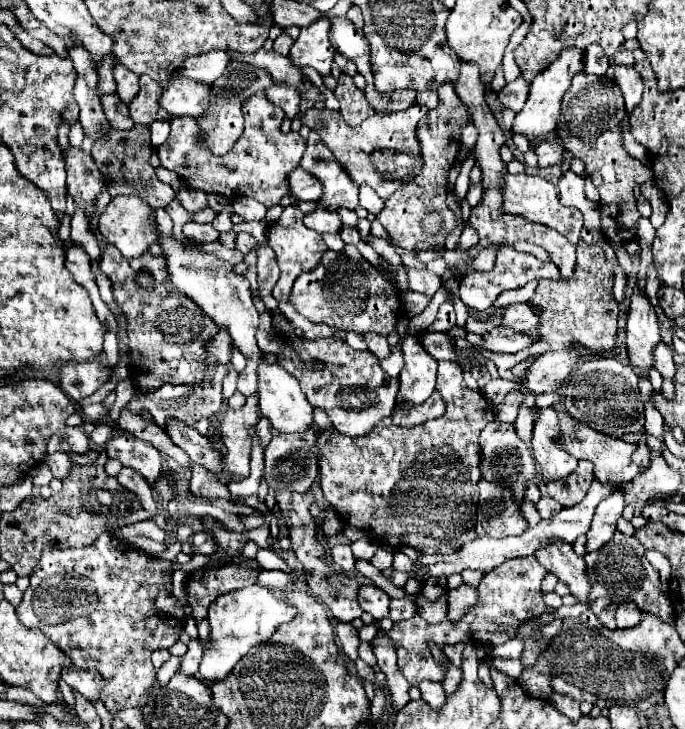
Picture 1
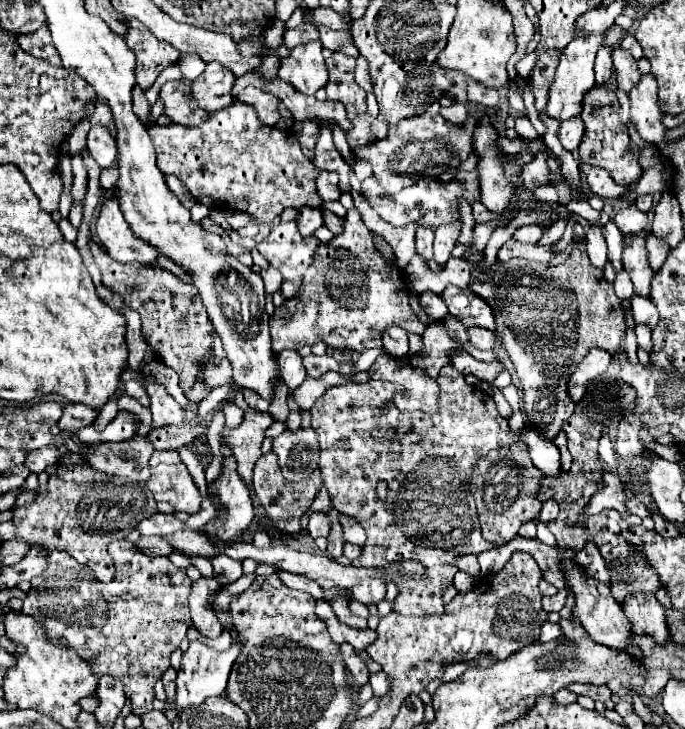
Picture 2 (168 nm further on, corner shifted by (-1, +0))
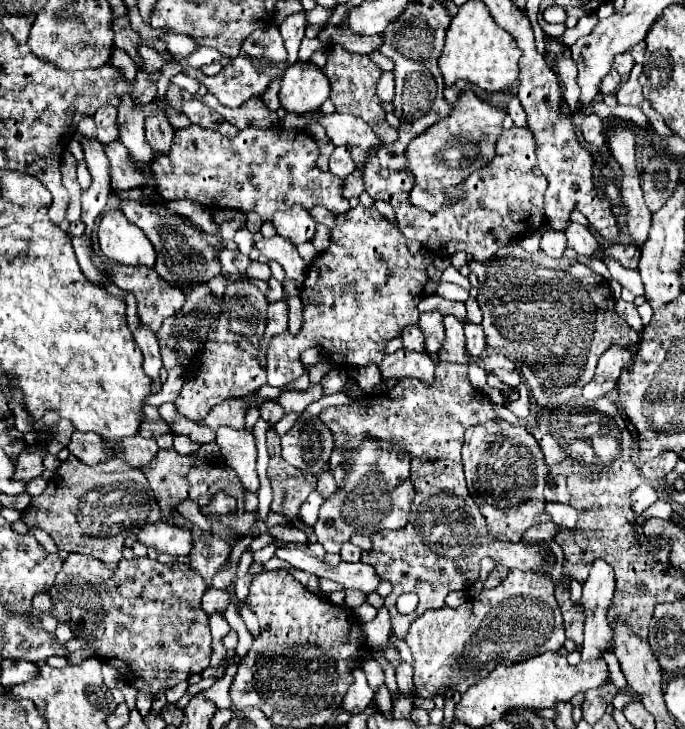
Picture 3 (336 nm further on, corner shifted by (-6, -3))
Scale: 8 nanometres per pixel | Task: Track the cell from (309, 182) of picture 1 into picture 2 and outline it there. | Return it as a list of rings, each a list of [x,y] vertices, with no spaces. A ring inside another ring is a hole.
[[[320,173],[318,177],[318,193],[324,201],[336,201],[340,199],[342,195],[342,189],[340,189],[340,179],[336,173]]]

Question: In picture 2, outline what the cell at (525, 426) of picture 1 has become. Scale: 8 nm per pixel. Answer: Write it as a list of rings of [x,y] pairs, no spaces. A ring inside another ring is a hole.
[[[444,319],[428,325],[422,339],[424,339],[424,351],[418,355],[412,355],[410,361],[414,361],[414,365],[422,365],[422,369],[426,369],[432,379],[436,379],[440,369],[452,361],[450,357],[456,351],[466,351],[477,360],[498,361],[493,351],[474,349],[468,341],[460,341],[448,335],[444,327]]]

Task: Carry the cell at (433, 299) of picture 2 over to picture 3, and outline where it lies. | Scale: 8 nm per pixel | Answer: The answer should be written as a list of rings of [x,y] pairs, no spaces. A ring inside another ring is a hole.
[[[423,312],[419,314],[419,328],[425,334],[425,350],[437,352],[443,342],[443,314],[441,312]]]

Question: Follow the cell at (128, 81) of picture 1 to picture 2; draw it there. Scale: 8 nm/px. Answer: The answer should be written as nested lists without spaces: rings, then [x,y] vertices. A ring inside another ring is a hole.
[[[136,87],[134,89],[134,113],[140,117],[140,121],[146,125],[148,119],[150,119],[150,103],[148,99],[144,97],[144,93]]]

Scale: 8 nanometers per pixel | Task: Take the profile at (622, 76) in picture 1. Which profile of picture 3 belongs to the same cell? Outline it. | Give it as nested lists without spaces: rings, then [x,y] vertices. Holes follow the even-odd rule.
[[[629,52],[619,54],[619,56],[615,56],[615,60],[613,60],[613,68],[615,68],[621,76],[627,76],[627,74],[631,72],[633,64],[635,64],[635,60],[633,60],[633,56],[631,56]]]

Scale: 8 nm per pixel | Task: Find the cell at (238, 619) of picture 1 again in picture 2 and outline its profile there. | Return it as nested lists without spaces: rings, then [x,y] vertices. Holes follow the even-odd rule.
[[[192,641],[190,649],[186,651],[186,655],[182,657],[182,667],[178,669],[178,693],[176,693],[176,705],[178,709],[186,709],[186,707],[200,707],[204,705],[204,701],[208,697],[222,697],[226,683],[228,683],[228,675],[230,669],[238,657],[242,649],[242,643],[232,643],[232,647],[224,653],[214,653],[212,649],[208,649],[204,643],[200,641]]]

